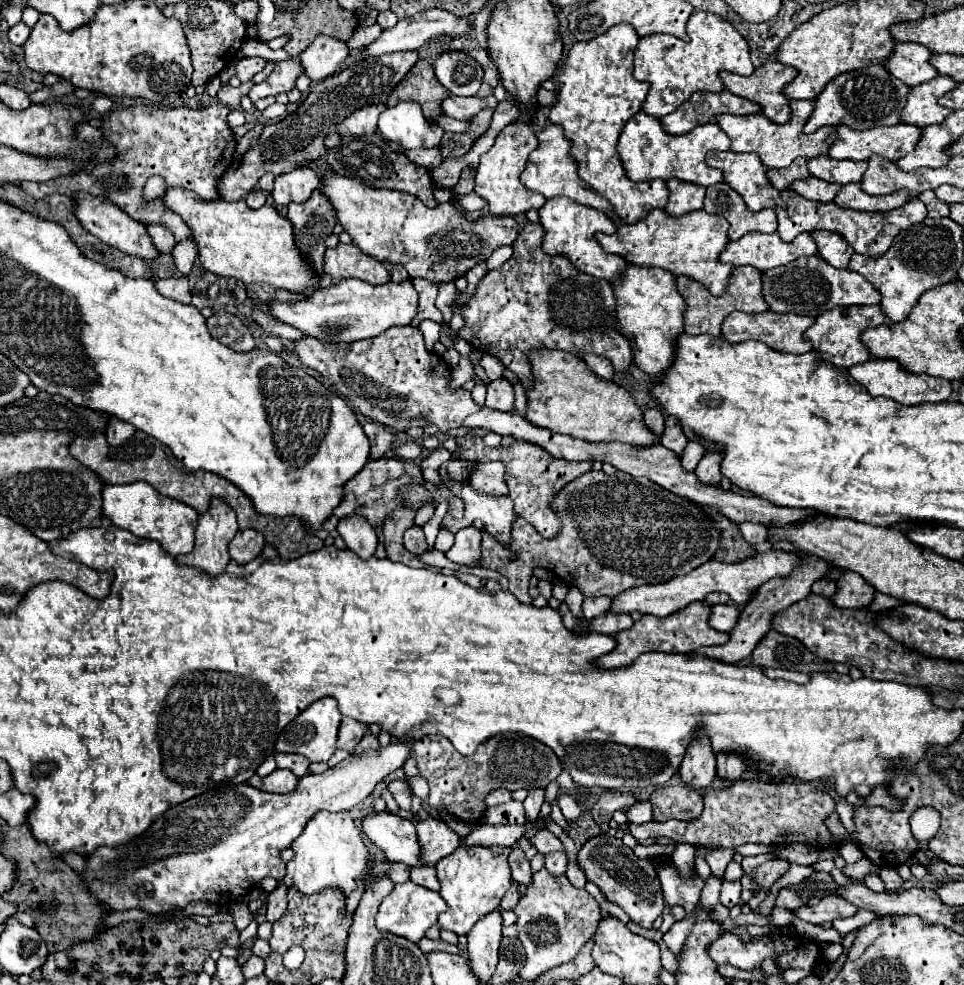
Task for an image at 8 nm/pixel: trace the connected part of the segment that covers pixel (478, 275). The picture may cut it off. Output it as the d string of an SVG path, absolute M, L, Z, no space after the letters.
M481 264L481 266L475 266L475 268L471 268L471 272L467 272L467 280L469 280L469 286L463 290L463 294L467 296L467 294L471 294L471 290L475 290L475 284L483 278L483 274L487 274L487 268L485 268L485 264Z

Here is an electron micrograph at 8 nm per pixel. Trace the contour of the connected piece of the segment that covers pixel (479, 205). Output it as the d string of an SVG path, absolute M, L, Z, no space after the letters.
M469 192L469 194L465 194L461 200L459 200L459 208L465 212L465 214L471 214L471 212L475 212L475 210L485 210L485 206L487 206L487 202L477 194L477 192Z

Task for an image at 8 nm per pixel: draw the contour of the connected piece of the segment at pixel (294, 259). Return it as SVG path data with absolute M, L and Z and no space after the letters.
M169 188L165 204L193 228L193 238L199 246L199 262L205 270L241 280L247 284L269 284L289 292L313 292L319 288L321 276L313 270L311 260L299 252L293 236L293 224L277 212L275 206L251 210L245 202L225 200L195 200L183 188Z

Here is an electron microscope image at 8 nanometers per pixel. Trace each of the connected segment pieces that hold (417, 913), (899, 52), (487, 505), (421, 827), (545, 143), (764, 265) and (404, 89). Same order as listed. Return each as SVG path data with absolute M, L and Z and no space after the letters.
M407 880L403 884L397 884L393 888L393 892L387 898L383 898L375 920L377 920L379 930L387 930L387 932L393 932L393 934L403 936L407 940L419 942L425 936L427 928L431 928L435 924L437 916L445 910L447 910L447 902L441 900L439 892L433 892L429 888L423 888L423 886Z
M897 42L895 52L885 62L885 68L903 80L907 86L919 86L923 82L933 80L933 76L939 76L939 72L929 62L931 52L923 44L909 44L909 42Z
M469 478L461 482L459 496L465 502L465 518L460 519L457 523L446 523L445 515L440 529L447 528L455 534L479 518L479 520L483 520L485 530L491 532L497 540L509 542L511 524L517 518L517 514L513 512L513 504L511 504L509 496L493 496L493 494L479 492L471 486Z
M435 818L417 822L417 838L421 846L421 862L425 866L437 864L459 848L459 836L445 822Z
M547 124L539 134L539 148L535 152L531 152L529 156L529 164L527 168L523 170L521 174L521 182L525 184L525 188L533 190L533 192L539 192L543 194L545 198L553 198L553 196L565 196L565 198L571 198L583 206L589 206L589 208L595 208L595 210L601 210L613 218L617 218L613 206L609 204L607 198L599 196L591 186L587 186L587 182L583 182L577 174L577 160L573 160L571 156L571 140L565 138L563 134L563 128L559 128L557 124Z
M749 232L741 240L729 242L719 258L733 266L749 264L765 272L789 264L799 256L811 256L811 254L817 254L817 244L807 232L799 234L793 242L783 242L777 232L773 234Z
M419 60L401 80L401 84L391 92L389 106L395 106L403 100L413 100L421 104L427 120L437 122L437 118L443 114L441 102L447 96L449 92L435 80L431 64L427 60Z

